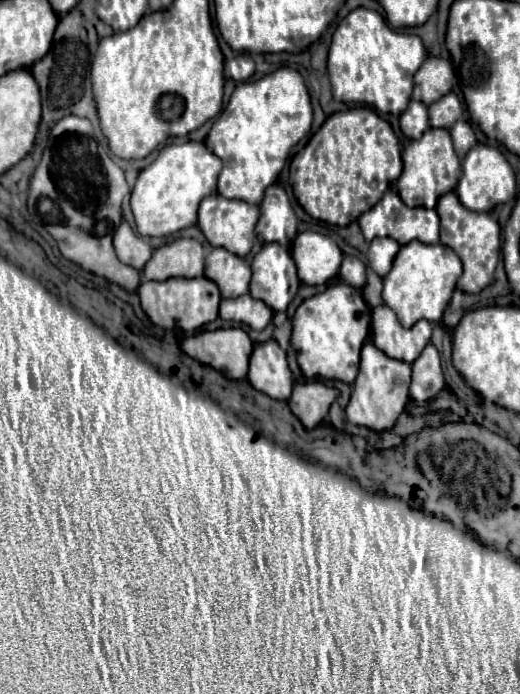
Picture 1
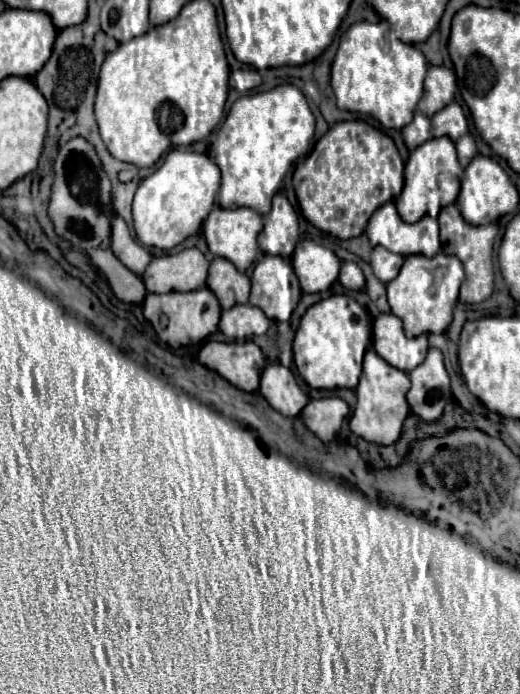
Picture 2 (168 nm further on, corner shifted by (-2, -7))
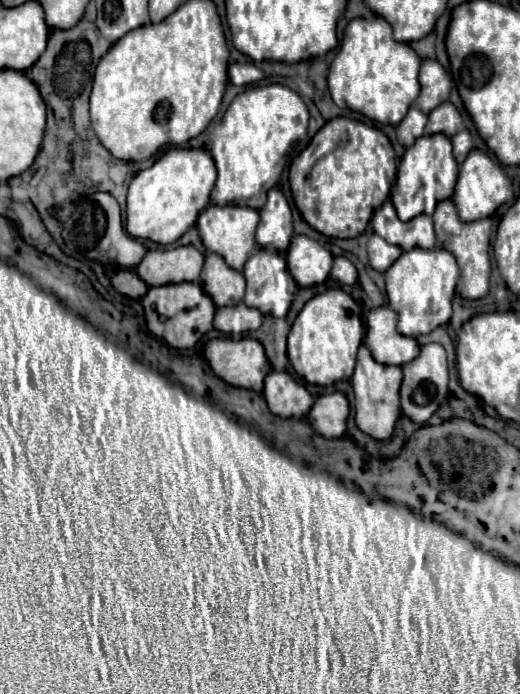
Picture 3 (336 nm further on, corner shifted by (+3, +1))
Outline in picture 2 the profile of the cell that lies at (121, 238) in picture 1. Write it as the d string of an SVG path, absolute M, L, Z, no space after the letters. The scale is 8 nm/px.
M121 216L113 218L111 228L113 228L113 234L111 234L111 250L113 250L113 254L131 272L135 272L137 276L141 276L145 272L145 268L149 266L149 262L151 262L151 254L141 244L137 244L131 238L129 228L127 228L127 224L125 224L125 220Z

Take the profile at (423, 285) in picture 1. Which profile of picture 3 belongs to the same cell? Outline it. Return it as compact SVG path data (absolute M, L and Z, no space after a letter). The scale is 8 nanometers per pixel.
M412 248L404 252L400 260L396 260L396 264L392 264L388 272L384 272L390 308L398 314L398 332L416 338L448 324L452 316L452 296L458 276L460 270L456 258L448 250Z

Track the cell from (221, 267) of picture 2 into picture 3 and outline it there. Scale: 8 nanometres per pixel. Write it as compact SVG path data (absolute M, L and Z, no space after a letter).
M208 252L206 262L200 274L200 284L208 296L212 296L212 302L216 308L240 304L244 298L246 280L244 274L230 268L222 256Z

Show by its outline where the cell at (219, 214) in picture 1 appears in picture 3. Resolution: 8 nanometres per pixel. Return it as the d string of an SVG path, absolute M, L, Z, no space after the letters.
M210 204L204 212L200 212L196 228L200 232L200 240L206 246L206 250L220 254L230 268L242 270L248 256L256 248L254 232L258 224L258 212L254 208L242 208L242 206L216 206Z

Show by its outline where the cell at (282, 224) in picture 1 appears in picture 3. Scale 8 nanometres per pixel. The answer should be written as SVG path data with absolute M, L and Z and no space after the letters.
M278 188L268 192L268 202L260 210L260 224L256 228L256 242L270 252L284 254L292 238L292 212L288 200Z

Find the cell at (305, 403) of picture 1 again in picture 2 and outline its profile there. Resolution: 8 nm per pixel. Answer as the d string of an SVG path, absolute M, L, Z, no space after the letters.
M337 396L309 400L309 404L301 410L301 418L305 426L323 442L335 438L347 414L349 414L347 402Z

